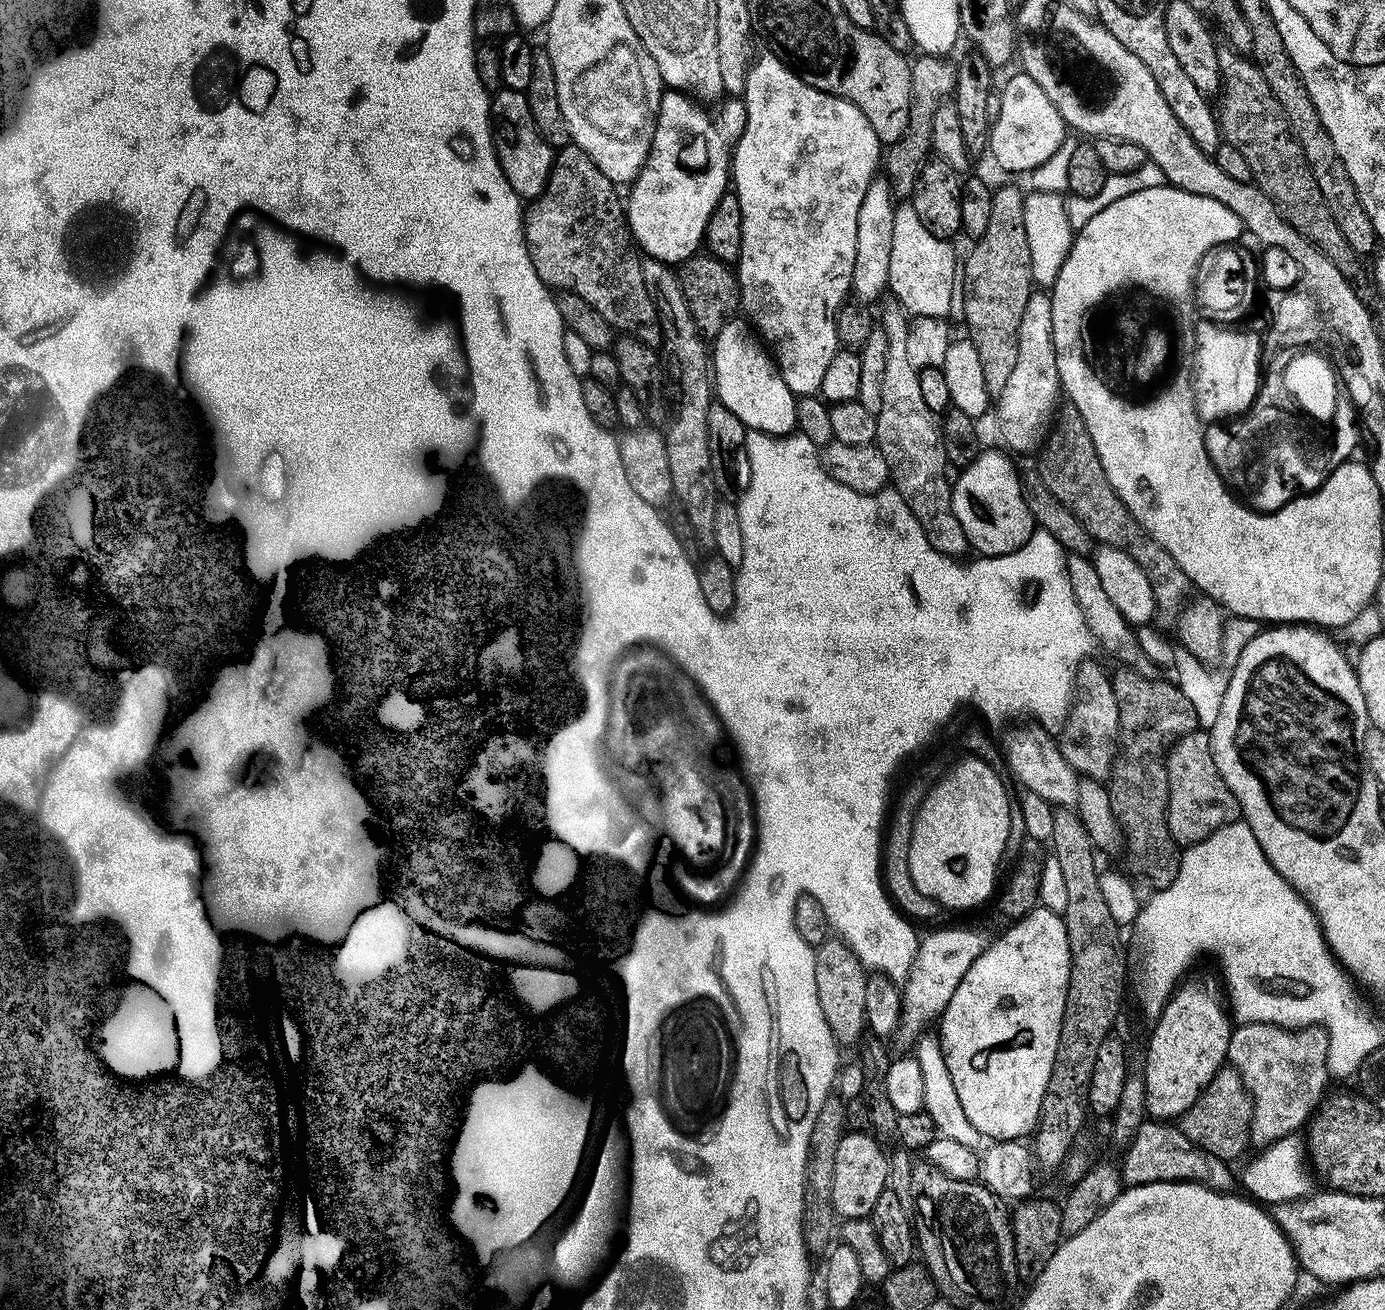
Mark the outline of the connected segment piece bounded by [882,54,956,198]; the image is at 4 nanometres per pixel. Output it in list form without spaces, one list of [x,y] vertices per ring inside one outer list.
[[[920,54],[917,57],[917,60],[913,59],[910,64],[912,105],[908,115],[908,129],[904,132],[902,139],[887,145],[882,156],[882,172],[892,188],[893,197],[896,198],[911,197],[916,176],[932,152],[932,116],[936,113],[937,104],[953,95],[956,80],[956,69],[951,59],[943,55]]]

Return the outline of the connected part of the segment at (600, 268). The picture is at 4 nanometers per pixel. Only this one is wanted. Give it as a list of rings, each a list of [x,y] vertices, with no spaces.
[[[571,142],[555,153],[552,172],[548,175],[548,185],[523,209],[524,241],[534,262],[534,270],[549,289],[573,292],[583,301],[598,310],[613,329],[636,336],[653,346],[660,344],[660,319],[656,317],[654,302],[646,294],[646,282],[642,282],[642,259],[632,233],[626,223],[626,208],[617,185],[612,183],[596,163],[577,144]]]

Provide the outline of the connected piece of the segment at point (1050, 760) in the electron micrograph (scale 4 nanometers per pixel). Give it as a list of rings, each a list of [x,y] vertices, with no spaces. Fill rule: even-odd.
[[[1028,722],[1025,728],[1016,728],[1008,736],[1008,750],[1006,759],[1008,766],[1016,778],[1021,789],[1039,794],[1054,806],[1061,809],[1071,809],[1078,798],[1078,786],[1081,777],[1066,762],[1064,749],[1058,743],[1051,731],[1041,728],[1035,723]]]

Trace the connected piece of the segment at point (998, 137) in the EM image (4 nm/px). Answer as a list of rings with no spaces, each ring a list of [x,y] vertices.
[[[1016,71],[1002,85],[1000,112],[994,118],[993,124],[989,129],[989,155],[992,154],[995,162],[1006,172],[1024,172],[1030,174],[1038,166],[1046,162],[1052,154],[1064,144],[1068,136],[1068,127],[1058,110],[1055,110],[1054,104],[1050,102],[1042,88],[1034,78],[1023,72]]]

